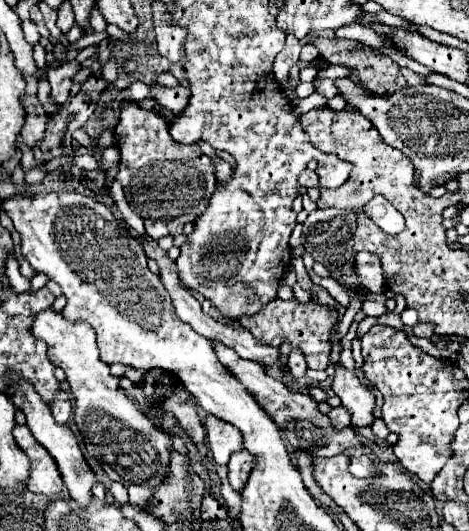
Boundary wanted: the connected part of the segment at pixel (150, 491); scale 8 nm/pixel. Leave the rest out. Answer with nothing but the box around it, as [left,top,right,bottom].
[30,308,188,510]

